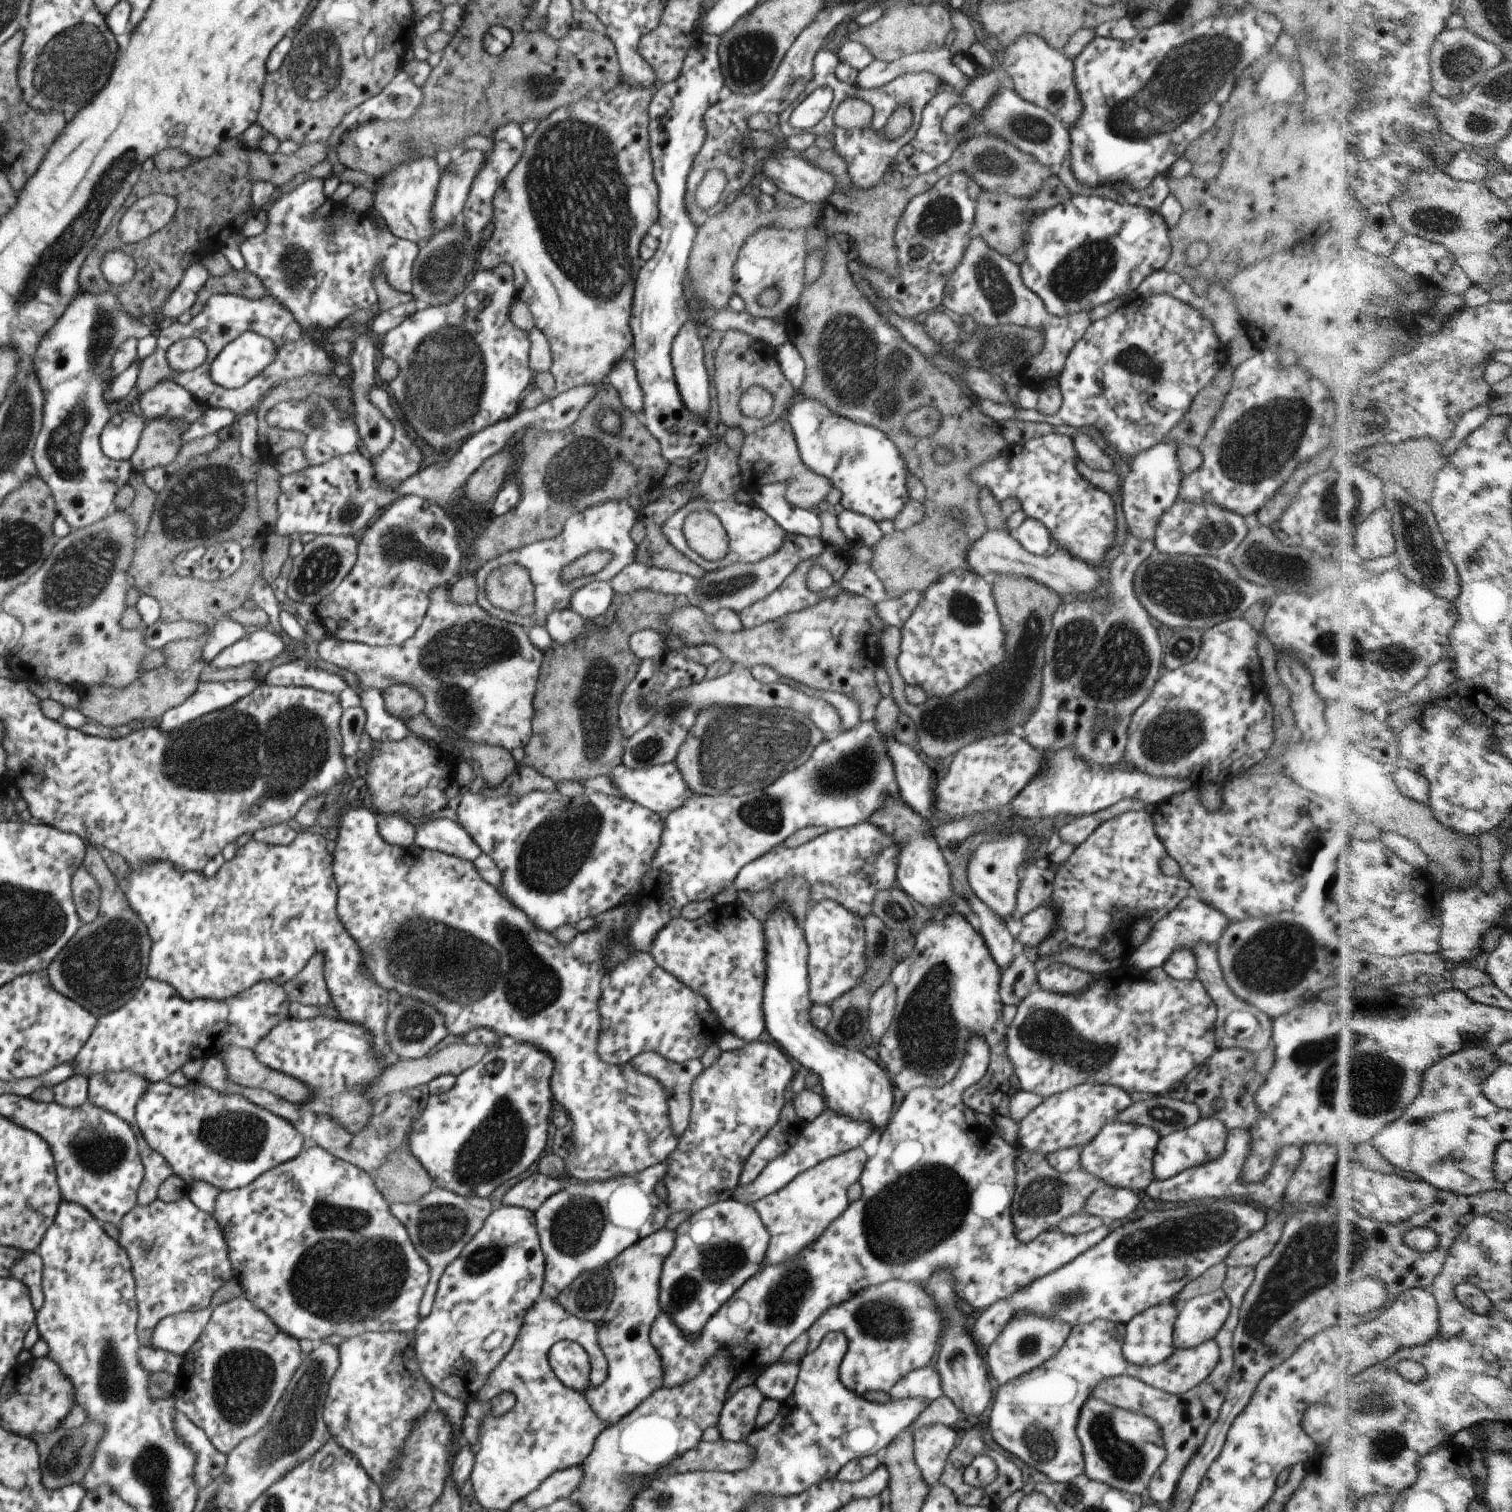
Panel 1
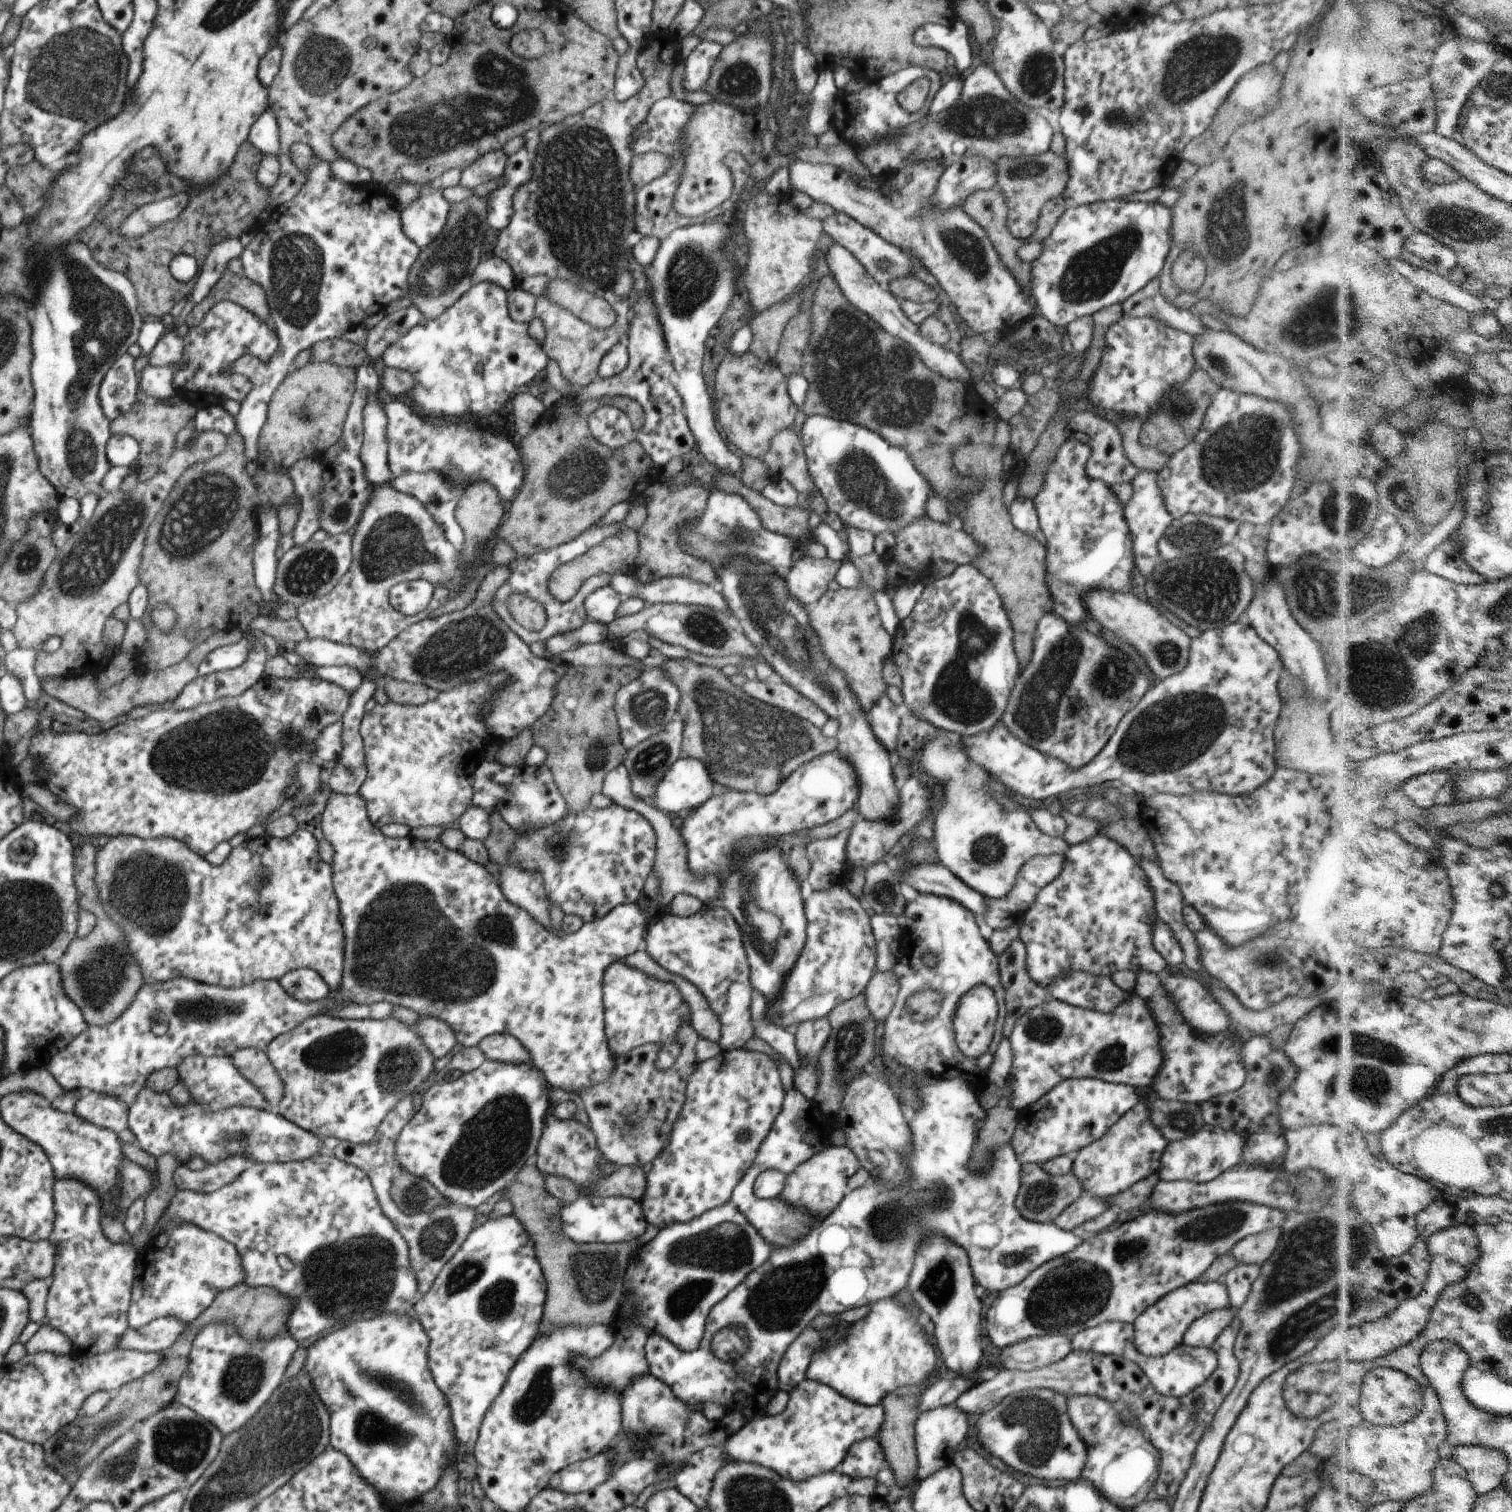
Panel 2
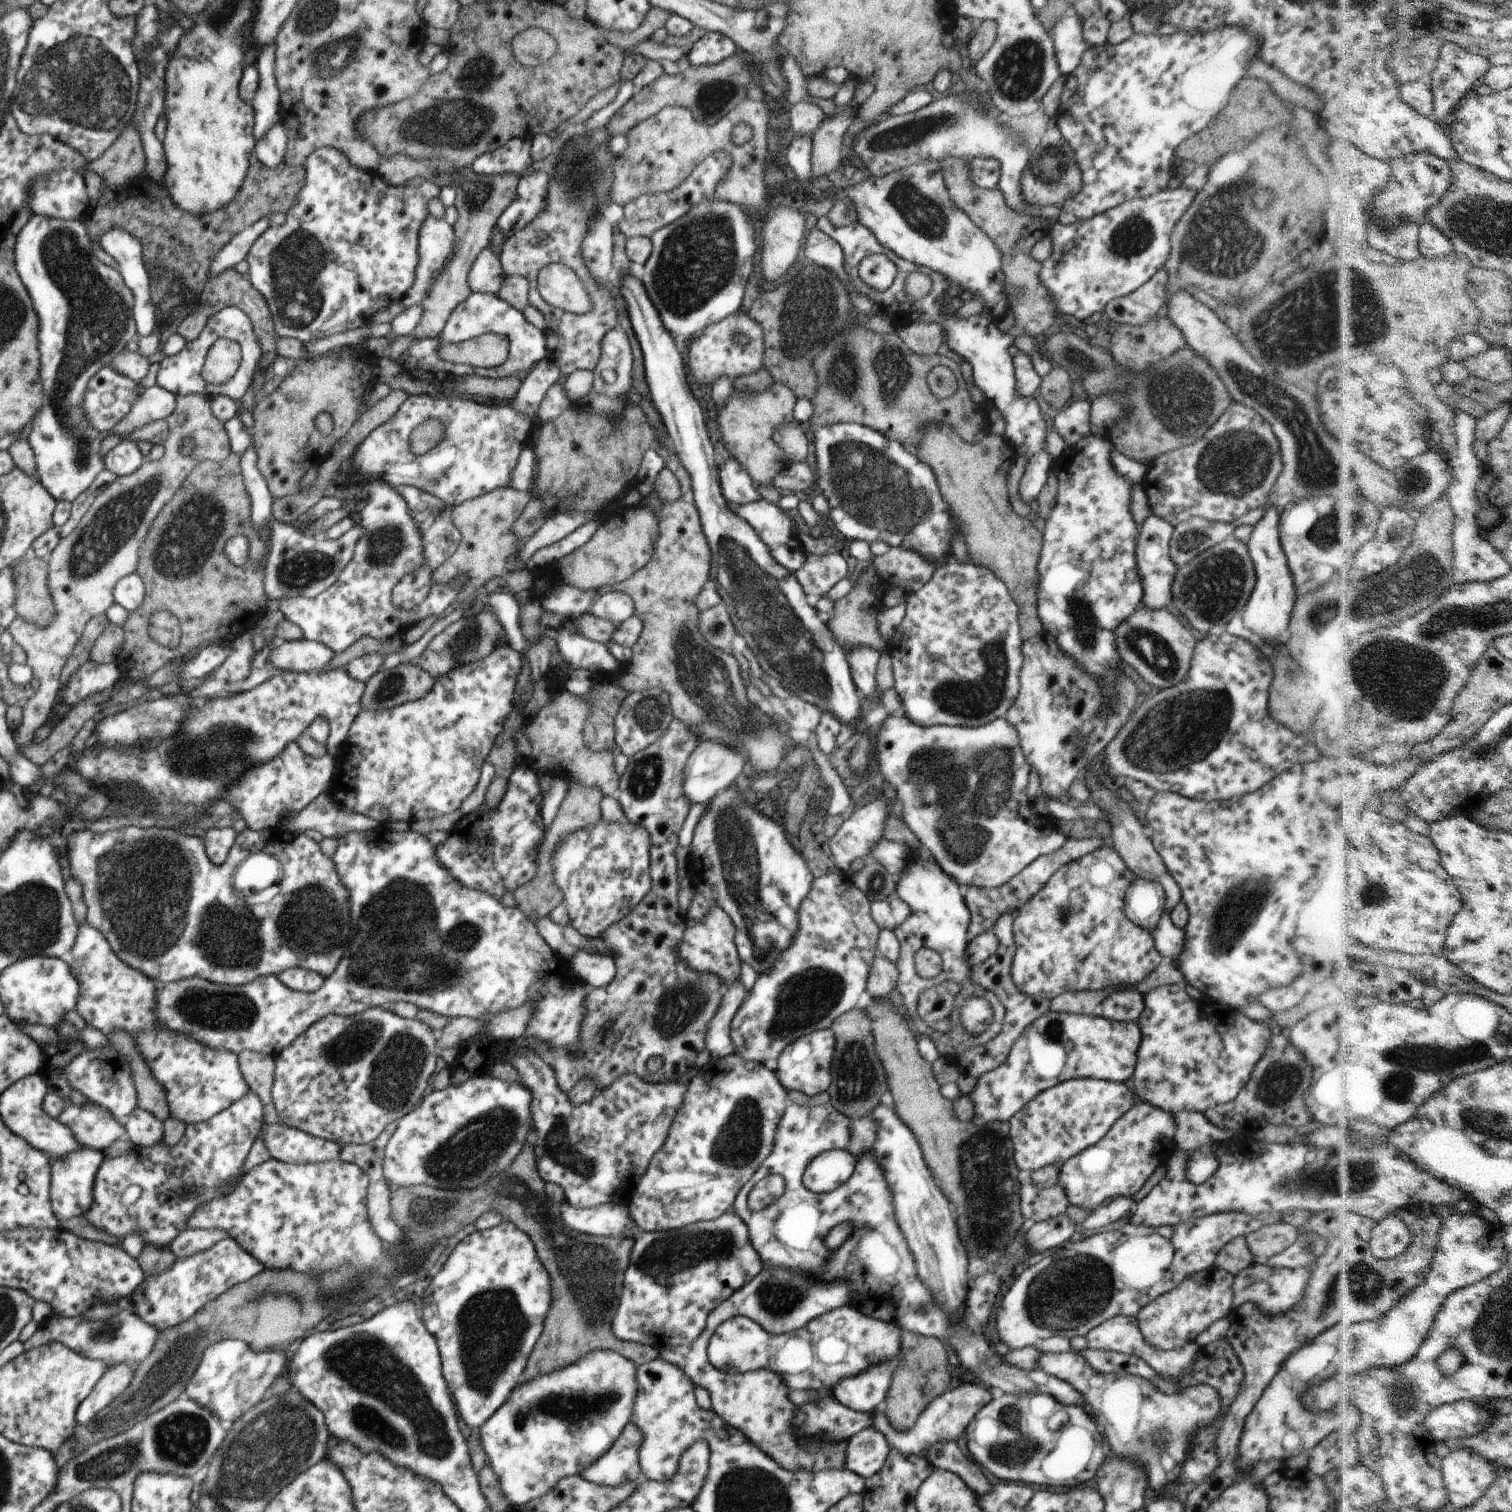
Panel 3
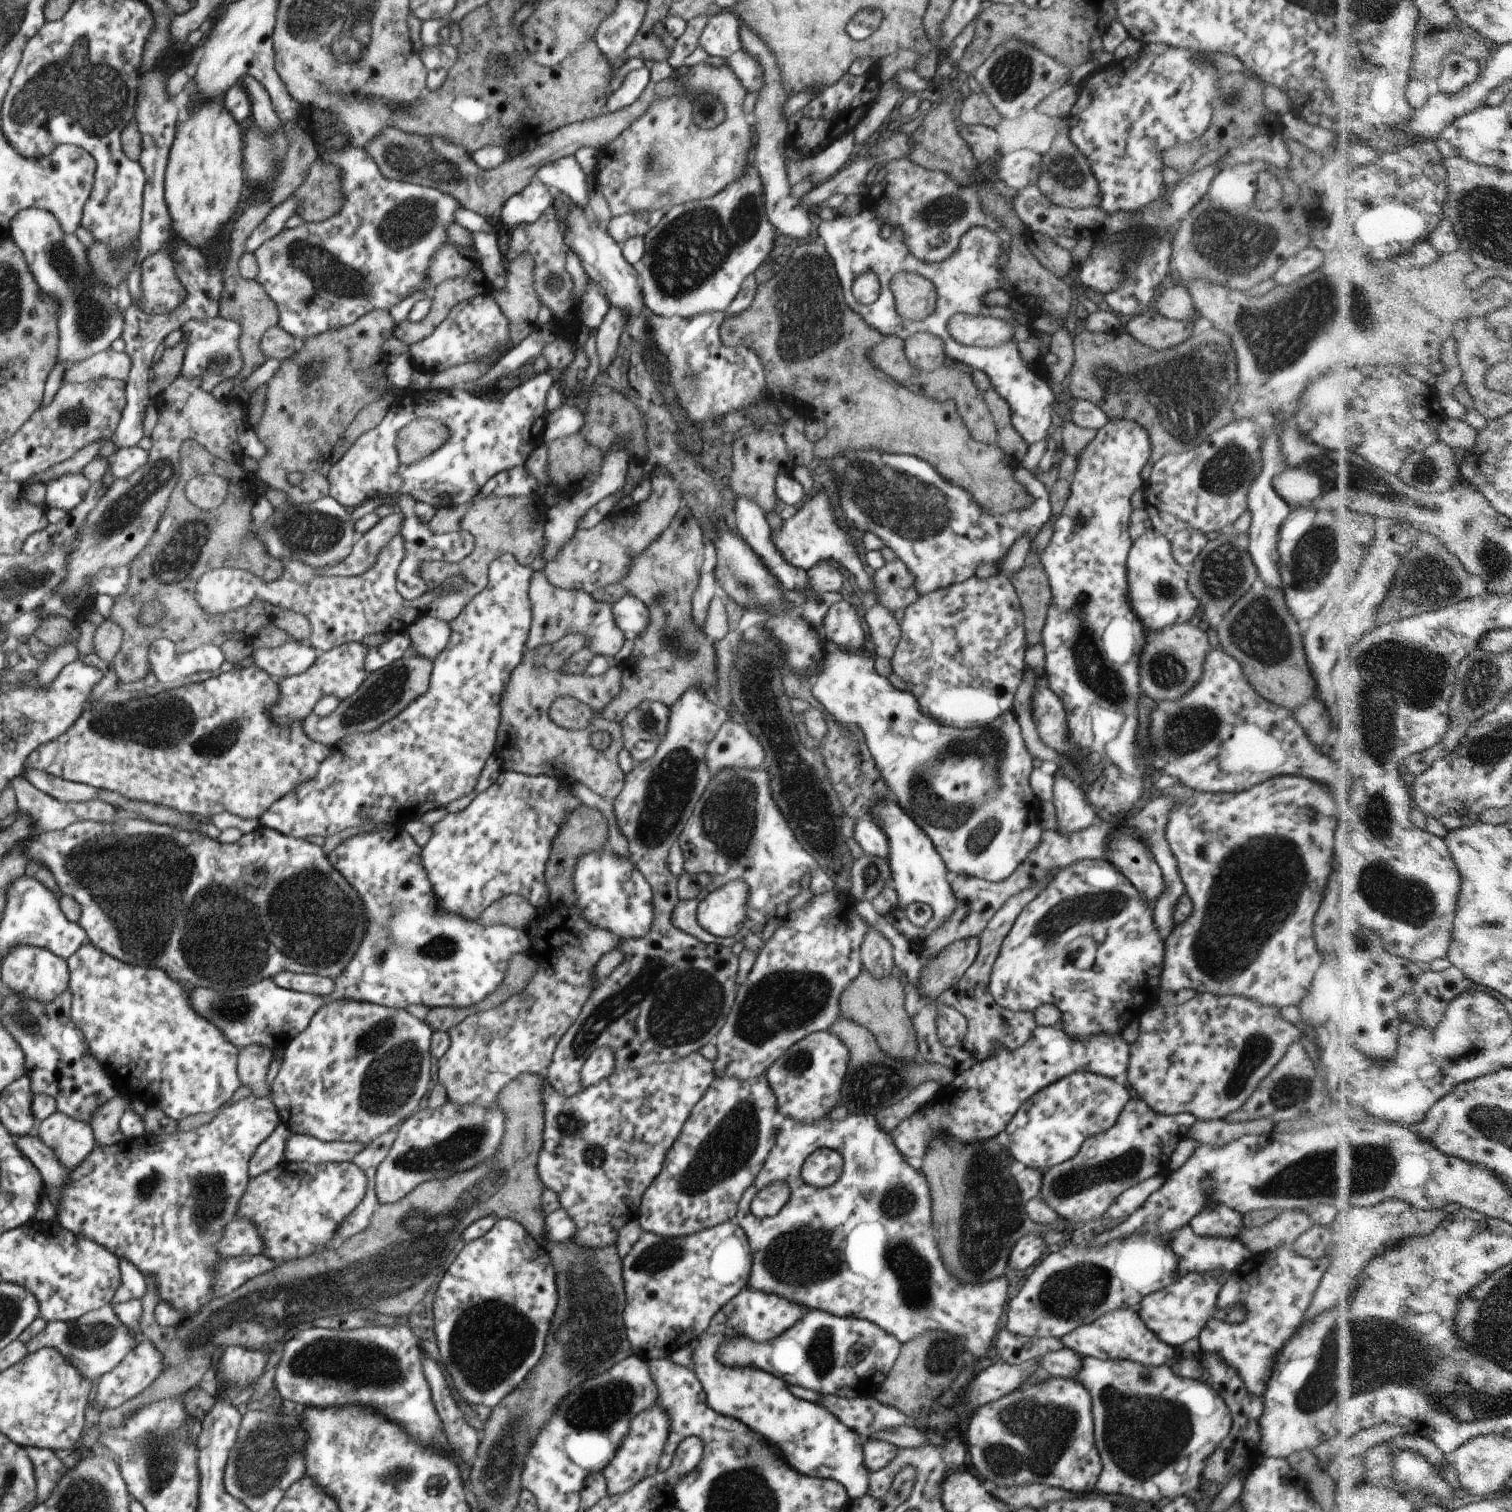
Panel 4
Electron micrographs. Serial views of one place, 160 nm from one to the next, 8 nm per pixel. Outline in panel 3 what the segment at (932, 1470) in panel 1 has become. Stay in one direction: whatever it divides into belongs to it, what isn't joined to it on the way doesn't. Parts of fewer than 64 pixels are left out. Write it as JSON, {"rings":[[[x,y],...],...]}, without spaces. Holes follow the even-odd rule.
{"rings":[[[963,1381],[954,1383],[949,1390],[943,1391],[936,1396],[919,1413],[913,1425],[908,1429],[897,1430],[891,1425],[886,1424],[885,1416],[877,1411],[871,1410],[872,1414],[869,1429],[879,1431],[887,1441],[890,1447],[896,1448],[903,1454],[914,1454],[925,1456],[927,1447],[934,1442],[956,1441],[961,1432],[965,1430],[975,1413],[991,1400],[989,1386],[983,1385],[978,1381]]]}

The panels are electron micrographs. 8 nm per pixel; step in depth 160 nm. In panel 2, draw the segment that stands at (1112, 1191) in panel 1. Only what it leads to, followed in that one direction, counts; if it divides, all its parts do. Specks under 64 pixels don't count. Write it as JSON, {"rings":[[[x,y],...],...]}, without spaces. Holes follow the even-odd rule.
{"rings":[[[1083,1193],[1052,1220],[1057,1228],[1076,1231],[1084,1222],[1103,1212],[1108,1206],[1090,1194]]]}

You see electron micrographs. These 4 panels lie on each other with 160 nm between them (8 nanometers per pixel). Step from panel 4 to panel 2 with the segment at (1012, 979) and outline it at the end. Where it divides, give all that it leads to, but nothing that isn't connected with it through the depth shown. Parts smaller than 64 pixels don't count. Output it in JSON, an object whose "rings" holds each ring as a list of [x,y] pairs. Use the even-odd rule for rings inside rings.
{"rings":[[[1093,833],[1088,839],[1071,845],[1063,856],[1064,863],[1058,875],[1037,891],[1016,924],[1018,939],[1025,947],[1027,976],[1036,985],[1047,986],[1055,977],[1073,971],[1097,977],[1109,977],[1117,970],[1162,974],[1167,964],[1153,948],[1150,931],[1157,920],[1152,890],[1129,851],[1113,839]]]}

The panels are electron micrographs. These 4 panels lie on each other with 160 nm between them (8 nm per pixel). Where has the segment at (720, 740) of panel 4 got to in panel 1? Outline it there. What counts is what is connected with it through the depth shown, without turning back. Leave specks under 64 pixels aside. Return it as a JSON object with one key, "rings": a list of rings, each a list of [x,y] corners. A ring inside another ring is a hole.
{"rings":[[[673,762],[633,770],[619,765],[612,770],[609,776],[610,785],[621,792],[623,798],[658,814],[662,819],[665,818],[666,814],[680,807],[685,799],[691,796],[690,788],[685,784],[679,769]]]}

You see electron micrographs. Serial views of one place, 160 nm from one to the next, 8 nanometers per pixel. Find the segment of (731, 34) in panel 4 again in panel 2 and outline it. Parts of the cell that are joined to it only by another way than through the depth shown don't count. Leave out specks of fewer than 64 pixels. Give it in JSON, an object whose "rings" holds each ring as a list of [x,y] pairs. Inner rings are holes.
{"rings":[[[699,41],[691,52],[682,59],[684,78],[681,85],[685,90],[705,90],[704,82],[710,73],[712,64],[717,60],[722,47],[714,42]]]}

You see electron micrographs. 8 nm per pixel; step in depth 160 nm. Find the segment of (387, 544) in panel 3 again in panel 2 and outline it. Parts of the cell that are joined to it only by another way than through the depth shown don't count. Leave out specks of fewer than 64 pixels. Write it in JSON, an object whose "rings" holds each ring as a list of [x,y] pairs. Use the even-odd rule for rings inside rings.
{"rings":[[[375,394],[368,398],[362,413],[363,436],[360,446],[360,459],[362,471],[367,482],[370,482],[370,493],[368,494],[366,505],[362,508],[356,527],[351,533],[352,548],[351,562],[345,574],[337,581],[337,584],[325,594],[317,598],[312,598],[294,608],[295,618],[303,626],[307,639],[327,639],[331,642],[342,645],[353,645],[363,651],[377,651],[383,648],[392,638],[395,638],[402,630],[412,624],[427,618],[429,612],[437,610],[448,601],[451,594],[446,589],[449,581],[461,582],[463,580],[462,561],[460,552],[455,550],[441,532],[429,513],[421,506],[421,503],[407,493],[399,492],[390,487],[392,474],[388,469],[389,440],[386,438],[387,419],[384,410],[379,408],[376,401],[382,398],[383,394]],[[421,578],[433,585],[433,593],[429,604],[421,614],[413,617],[399,615],[388,603],[388,592],[394,584],[398,582],[413,581]]]}

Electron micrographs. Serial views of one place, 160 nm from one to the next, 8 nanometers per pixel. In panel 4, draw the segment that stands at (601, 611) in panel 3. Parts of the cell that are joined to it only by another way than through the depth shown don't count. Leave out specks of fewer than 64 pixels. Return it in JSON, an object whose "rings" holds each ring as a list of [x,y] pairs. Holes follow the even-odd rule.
{"rings":[[[624,595],[610,604],[614,624],[623,632],[625,639],[633,639],[647,626],[647,610],[643,603],[633,596]]]}

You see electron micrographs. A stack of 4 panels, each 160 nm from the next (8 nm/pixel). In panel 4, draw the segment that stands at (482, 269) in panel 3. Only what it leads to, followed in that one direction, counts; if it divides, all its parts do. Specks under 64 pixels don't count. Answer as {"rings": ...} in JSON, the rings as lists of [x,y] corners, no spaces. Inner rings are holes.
{"rings":[[[441,242],[441,246],[431,254],[429,266],[425,270],[425,278],[421,288],[409,294],[402,302],[397,302],[388,312],[396,326],[406,322],[409,310],[421,298],[431,298],[431,294],[441,282],[458,276],[466,276],[471,270],[480,268],[481,260],[477,257],[474,246],[457,246],[451,242]]]}

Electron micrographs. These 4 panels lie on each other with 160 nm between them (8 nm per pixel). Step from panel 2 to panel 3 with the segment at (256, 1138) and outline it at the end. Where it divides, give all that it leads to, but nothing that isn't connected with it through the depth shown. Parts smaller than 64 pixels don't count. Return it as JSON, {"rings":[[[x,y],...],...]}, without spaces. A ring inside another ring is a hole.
{"rings":[[[135,1107],[121,1122],[125,1138],[135,1147],[150,1147],[162,1140],[162,1123],[149,1111]],[[283,1123],[260,1126],[260,1134],[270,1158],[284,1163],[320,1163],[337,1159],[341,1145],[303,1131],[285,1126]]]}

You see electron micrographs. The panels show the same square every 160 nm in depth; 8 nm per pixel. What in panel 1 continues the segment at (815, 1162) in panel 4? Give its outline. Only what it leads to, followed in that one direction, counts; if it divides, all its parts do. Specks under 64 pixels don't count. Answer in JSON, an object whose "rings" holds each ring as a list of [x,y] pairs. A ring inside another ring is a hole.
{"rings":[[[861,1147],[836,1154],[802,1170],[783,1188],[751,1204],[768,1234],[762,1268],[765,1265],[784,1263],[816,1241],[817,1236],[828,1228],[829,1223],[846,1209],[848,1203],[845,1191],[858,1180],[866,1160]]]}

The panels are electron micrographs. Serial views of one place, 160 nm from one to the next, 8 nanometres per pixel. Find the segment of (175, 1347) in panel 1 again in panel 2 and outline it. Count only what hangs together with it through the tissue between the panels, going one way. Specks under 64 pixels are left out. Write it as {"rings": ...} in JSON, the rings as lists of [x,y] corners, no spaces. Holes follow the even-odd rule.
{"rings":[[[161,1317],[140,1326],[139,1329],[128,1326],[119,1337],[116,1348],[144,1353],[163,1353],[173,1341],[176,1341],[187,1325],[173,1317]]]}

